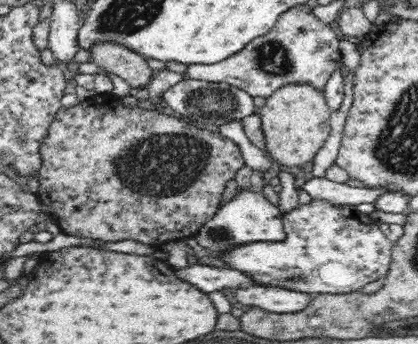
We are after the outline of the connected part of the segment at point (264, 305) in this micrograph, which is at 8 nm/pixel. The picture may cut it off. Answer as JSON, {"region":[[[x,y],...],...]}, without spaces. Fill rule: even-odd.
{"region":[[[250,284],[234,294],[238,306],[258,307],[276,314],[294,314],[304,310],[314,296],[306,293]]]}

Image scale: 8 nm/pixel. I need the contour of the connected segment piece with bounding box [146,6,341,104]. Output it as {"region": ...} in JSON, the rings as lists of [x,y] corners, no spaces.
{"region":[[[292,7],[280,15],[276,24],[266,34],[254,38],[241,51],[226,57],[226,60],[214,62],[214,64],[188,64],[184,72],[172,72],[172,70],[162,68],[151,76],[146,87],[149,90],[152,102],[155,104],[160,102],[159,94],[163,90],[190,78],[192,80],[203,80],[204,82],[225,82],[247,92],[250,96],[262,96],[262,98],[270,96],[279,86],[298,81],[306,81],[310,85],[314,85],[316,89],[323,90],[326,81],[334,71],[338,70],[341,63],[339,40],[340,37],[334,25],[320,21],[312,12],[306,13],[303,11],[302,7]]]}

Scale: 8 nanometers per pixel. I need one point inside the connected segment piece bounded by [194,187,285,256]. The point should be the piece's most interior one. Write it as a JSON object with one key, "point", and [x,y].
{"point":[248,216]}

